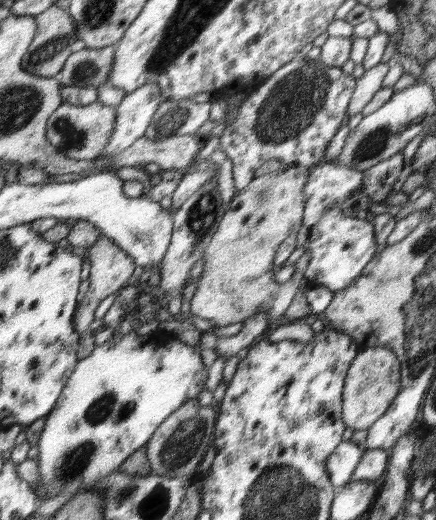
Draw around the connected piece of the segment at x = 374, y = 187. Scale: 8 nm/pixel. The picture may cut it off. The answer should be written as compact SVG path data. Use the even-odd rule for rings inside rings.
M403 154L393 155L364 171L362 193L374 202L386 201L404 167Z

